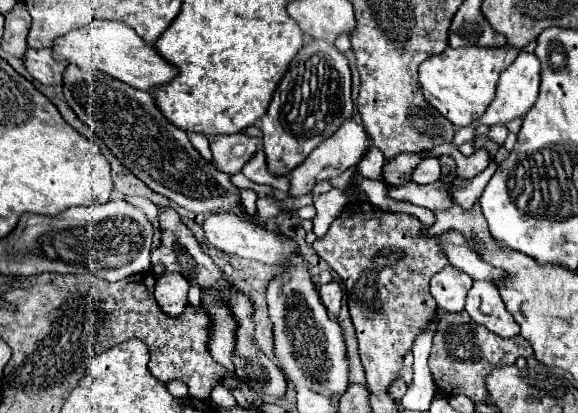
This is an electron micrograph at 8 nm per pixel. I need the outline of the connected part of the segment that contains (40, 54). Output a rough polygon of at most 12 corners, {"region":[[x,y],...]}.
{"region":[[26,49],[24,65],[42,85],[60,85],[66,61]]}

